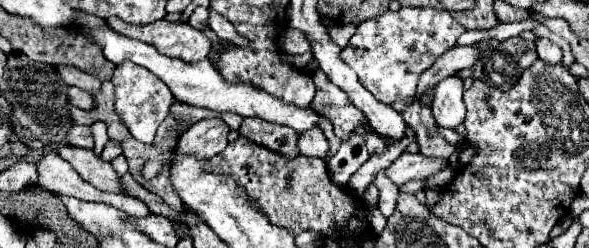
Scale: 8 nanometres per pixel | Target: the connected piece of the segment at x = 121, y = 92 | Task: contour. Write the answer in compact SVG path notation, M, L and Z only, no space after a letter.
M124 62L124 64L116 66L112 82L116 86L116 112L118 112L120 120L124 122L124 126L130 130L130 134L136 140L150 144L154 140L156 128L168 116L168 108L174 100L172 92L158 76L154 76L150 70L138 66L138 64L132 64L132 62Z

